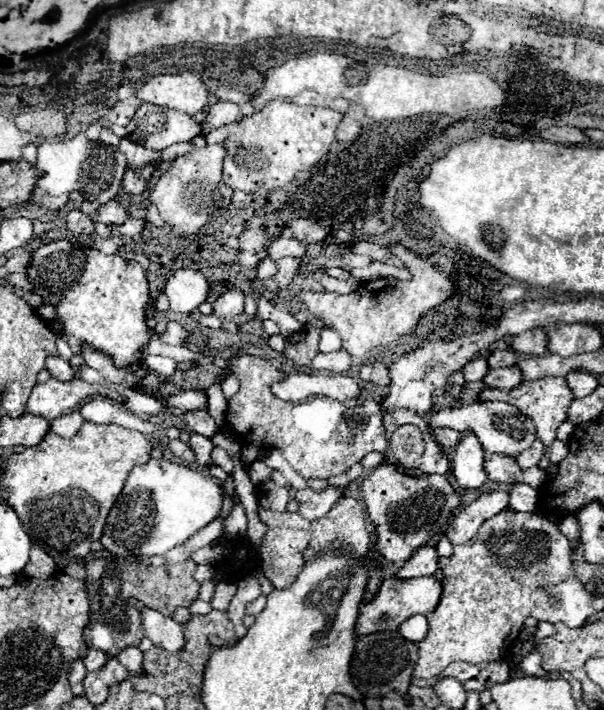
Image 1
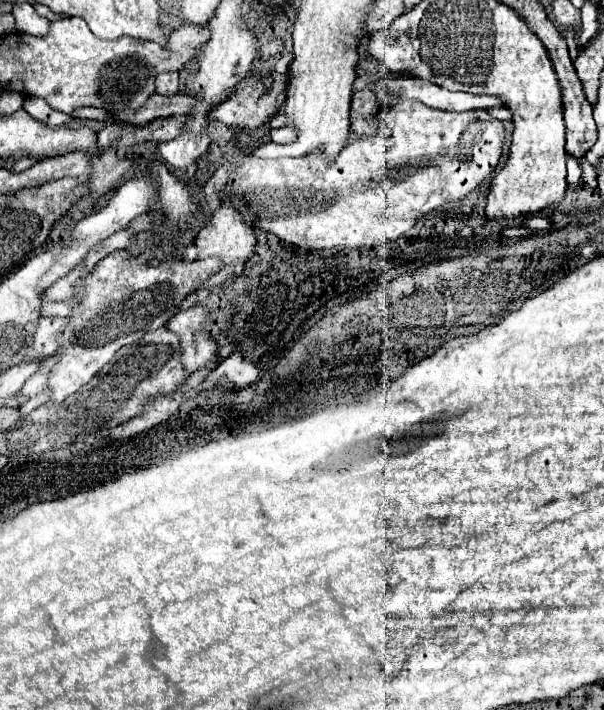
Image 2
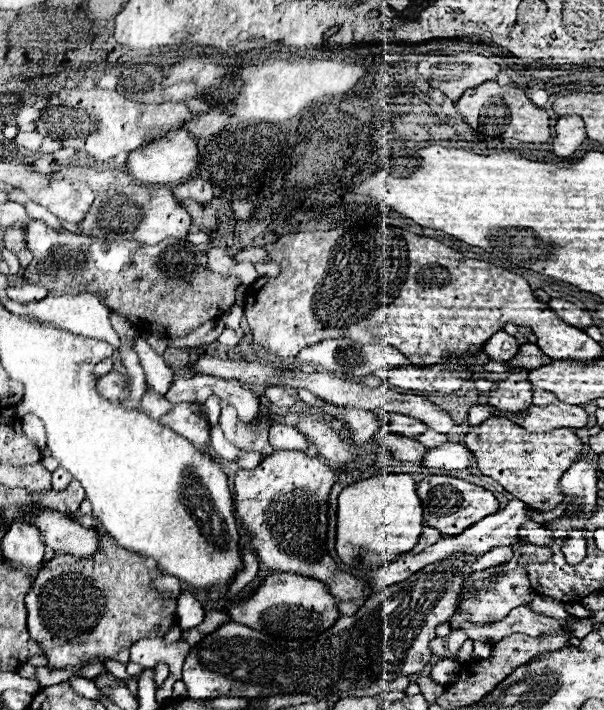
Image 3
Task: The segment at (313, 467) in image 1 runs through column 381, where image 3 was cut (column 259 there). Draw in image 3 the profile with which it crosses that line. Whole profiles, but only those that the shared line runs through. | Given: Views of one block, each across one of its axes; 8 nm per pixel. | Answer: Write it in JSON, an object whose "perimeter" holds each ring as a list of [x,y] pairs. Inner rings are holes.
{"perimeter":[[[226,406],[222,408],[222,414],[220,414],[220,428],[224,432],[224,436],[234,444],[238,446],[240,450],[244,452],[260,452],[264,456],[268,456],[268,448],[262,448],[262,444],[266,442],[266,432],[262,434],[254,434],[252,438],[252,426],[242,422],[238,416],[236,416],[236,410],[232,406]]]}

